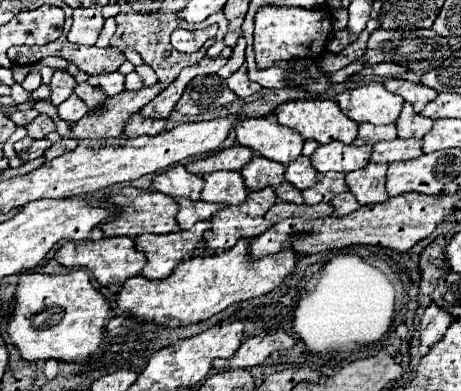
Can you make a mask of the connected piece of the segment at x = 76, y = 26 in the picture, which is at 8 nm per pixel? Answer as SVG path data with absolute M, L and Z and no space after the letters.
M77 8L73 12L73 26L67 34L67 40L73 42L73 44L95 46L103 24L105 24L105 18L103 18L101 10L97 10L97 8Z

